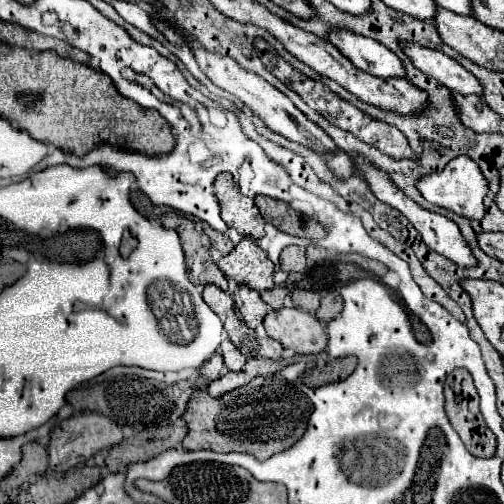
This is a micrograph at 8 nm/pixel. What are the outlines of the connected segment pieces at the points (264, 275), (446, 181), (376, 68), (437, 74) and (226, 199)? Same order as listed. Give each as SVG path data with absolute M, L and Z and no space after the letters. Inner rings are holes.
M243 239L229 255L217 261L227 279L255 291L273 289L273 263L253 239Z
M459 155L459 157L451 159L441 171L423 175L417 181L417 189L427 201L431 201L443 209L449 209L457 215L463 215L469 219L483 219L483 215L485 215L483 197L487 195L487 181L481 175L481 169L477 167L477 163L473 163L473 159L469 159L467 155Z
M331 27L327 33L327 41L335 45L355 67L369 71L371 75L389 79L389 77L405 77L403 63L399 57L389 51L385 45L357 35L349 29Z
M401 41L401 49L419 71L443 83L451 93L481 95L481 83L477 83L477 79L473 79L467 69L463 69L455 59L447 57L443 51L427 49L407 41Z
M221 173L215 179L215 197L219 199L221 217L229 227L239 231L243 237L261 239L265 235L265 221L259 209L253 199L243 197L229 173Z

